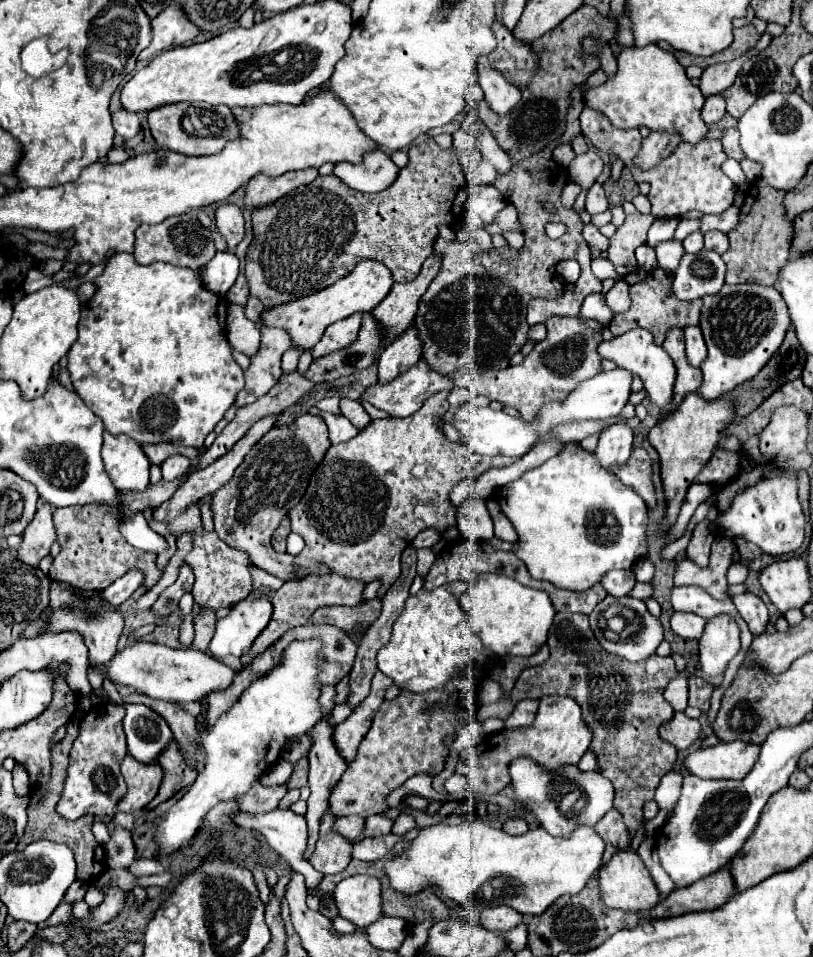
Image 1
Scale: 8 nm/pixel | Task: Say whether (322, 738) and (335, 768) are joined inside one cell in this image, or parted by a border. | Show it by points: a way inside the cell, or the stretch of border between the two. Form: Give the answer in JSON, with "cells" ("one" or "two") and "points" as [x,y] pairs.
{"cells":"one","points":[[327,753]]}

